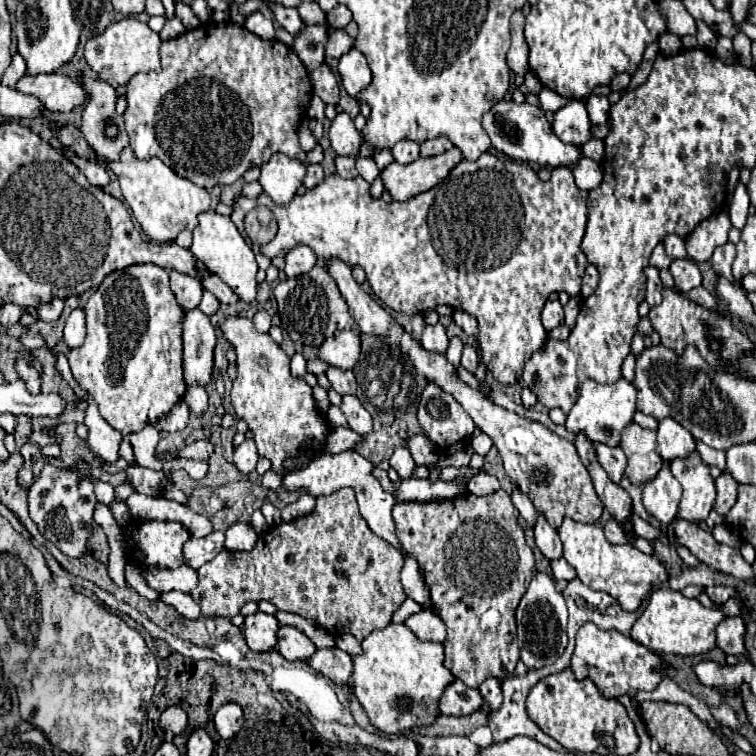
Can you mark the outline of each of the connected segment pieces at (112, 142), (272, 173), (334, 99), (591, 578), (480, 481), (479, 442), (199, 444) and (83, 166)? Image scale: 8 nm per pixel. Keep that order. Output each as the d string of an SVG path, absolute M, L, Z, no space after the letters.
M78 74L76 80L82 84L82 88L86 92L86 104L84 104L84 112L82 112L80 130L84 132L88 144L100 156L104 156L108 160L118 160L122 148L128 146L128 132L126 132L126 126L124 126L124 116L116 114L116 90L100 78L90 78L90 76Z
M274 154L268 164L260 170L260 186L262 190L280 206L288 204L296 190L302 184L302 178L306 174L306 166L300 160L288 158L286 154Z
M326 64L310 72L310 82L312 82L314 94L320 96L326 104L332 104L332 106L338 104L338 82Z
M564 518L562 526L558 528L558 536L564 544L564 558L576 570L578 578L592 590L602 590L616 598L626 612L634 612L644 596L668 578L666 568L654 556L640 552L634 544L610 544L604 536L602 526L596 522L582 524L574 522L572 518Z
M478 474L474 476L468 486L466 486L474 496L488 496L492 492L496 492L500 488L500 482L496 480L496 476L490 476L490 474Z
M478 434L478 438L474 438L474 440L472 440L472 448L474 448L474 452L476 452L476 454L486 456L486 454L488 454L488 450L492 448L492 440L490 440L486 434Z
M208 438L202 440L194 440L192 444L186 444L180 452L176 452L180 458L196 458L196 460L206 460L208 456L212 456L214 452L214 444Z
M72 156L72 162L84 172L84 176L88 178L88 182L92 186L98 186L98 188L104 188L110 184L110 176L108 176L108 170L98 164L98 162L90 162L90 160L82 160L78 156Z

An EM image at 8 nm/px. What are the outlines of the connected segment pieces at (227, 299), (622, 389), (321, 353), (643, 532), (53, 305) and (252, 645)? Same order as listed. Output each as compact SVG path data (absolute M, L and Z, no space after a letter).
M212 274L212 276L208 276L206 280L202 280L202 286L206 288L206 290L210 290L220 302L224 302L224 304L236 304L238 302L238 296L216 276L216 274Z
M620 378L614 384L598 384L594 380L586 380L580 390L580 398L570 410L566 418L566 428L570 432L584 432L592 442L602 442L608 446L616 446L620 442L620 434L636 412L636 388Z
M352 330L336 332L334 336L326 338L318 348L318 358L328 362L334 368L350 370L360 356L360 340L358 334Z
M630 514L630 522L632 522L632 528L634 528L636 536L646 538L646 540L666 540L666 534L662 534L662 530L656 530L648 522L644 522L640 516Z
M54 298L54 300L50 300L48 304L40 304L40 306L36 308L36 314L38 314L40 320L52 322L52 320L58 320L58 318L60 318L62 308L64 308L64 300L62 300L62 298Z
M256 612L246 616L242 632L246 636L248 648L252 652L268 652L276 646L276 630L278 630L278 622L274 616L264 614L264 612Z

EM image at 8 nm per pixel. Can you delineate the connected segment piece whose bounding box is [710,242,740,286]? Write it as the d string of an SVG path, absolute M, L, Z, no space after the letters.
M726 242L724 246L718 246L712 254L712 270L718 274L718 276L724 276L730 284L734 286L740 286L740 280L732 274L732 260L736 256L736 246L732 242Z

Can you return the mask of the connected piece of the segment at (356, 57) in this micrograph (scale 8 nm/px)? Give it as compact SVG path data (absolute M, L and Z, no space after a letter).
M352 48L350 52L346 52L338 60L338 74L340 74L340 80L342 80L344 90L350 96L356 96L372 80L372 72L368 68L368 62L362 56L362 52L358 52L356 48Z

